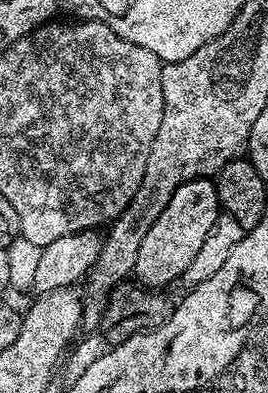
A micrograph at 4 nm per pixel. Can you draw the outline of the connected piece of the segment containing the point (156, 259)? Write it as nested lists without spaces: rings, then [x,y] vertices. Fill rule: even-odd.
[[[197,177],[176,187],[176,195],[168,199],[168,207],[160,211],[160,219],[148,227],[148,235],[144,235],[144,243],[140,243],[140,255],[136,255],[133,272],[137,284],[162,291],[167,288],[165,285],[181,279],[196,251],[200,251],[208,231],[212,231],[219,212],[218,186],[211,178]]]

